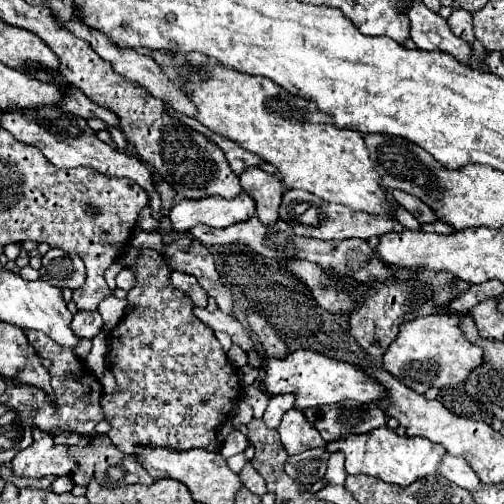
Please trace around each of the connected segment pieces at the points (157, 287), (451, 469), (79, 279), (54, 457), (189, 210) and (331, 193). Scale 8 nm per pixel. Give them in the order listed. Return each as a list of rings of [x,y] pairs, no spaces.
[[[139,250],[135,264],[135,288],[127,294],[125,318],[109,334],[109,362],[117,378],[119,392],[103,394],[101,406],[111,424],[107,436],[125,454],[135,454],[135,446],[167,446],[177,450],[215,450],[217,428],[229,420],[233,406],[241,400],[241,380],[235,366],[229,364],[213,330],[193,314],[193,302],[181,290],[169,284],[169,266],[155,250]]]
[[[447,454],[445,464],[441,464],[441,476],[445,476],[453,484],[457,484],[469,492],[477,492],[481,488],[481,480],[469,468],[467,460],[461,460],[461,456],[449,456]]]
[[[49,250],[43,256],[43,264],[39,268],[41,280],[57,286],[77,290],[85,282],[85,266],[79,256],[65,254],[63,250]]]
[[[33,428],[33,444],[11,460],[11,470],[17,476],[25,478],[43,478],[43,476],[65,476],[77,468],[77,462],[69,458],[67,446],[55,444],[51,434]]]
[[[241,192],[235,200],[225,198],[181,200],[169,210],[169,220],[175,232],[189,232],[199,224],[211,228],[227,228],[231,224],[249,220],[253,214],[255,202],[245,192]]]
[[[209,64],[205,68],[213,74],[213,78],[197,86],[193,94],[189,94],[189,98],[199,108],[197,120],[205,124],[211,132],[237,142],[241,148],[273,164],[279,170],[287,188],[307,190],[325,202],[337,202],[351,210],[361,210],[377,216],[395,216],[395,208],[387,200],[387,194],[391,194],[393,190],[381,184],[381,176],[377,176],[377,170],[369,160],[363,136],[359,132],[353,132],[349,128],[337,128],[333,124],[333,116],[321,112],[315,102],[289,94],[285,88],[265,76],[241,74],[221,64]]]

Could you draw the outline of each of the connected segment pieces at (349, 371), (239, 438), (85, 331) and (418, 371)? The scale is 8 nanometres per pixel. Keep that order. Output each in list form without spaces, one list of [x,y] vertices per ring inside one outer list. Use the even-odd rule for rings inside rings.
[[[295,350],[291,352],[285,360],[269,358],[265,366],[265,378],[263,378],[267,394],[293,394],[295,396],[295,408],[305,410],[311,406],[321,406],[321,404],[337,404],[341,400],[353,398],[361,404],[375,404],[377,398],[385,396],[385,390],[369,376],[361,372],[361,368],[333,360],[327,356],[321,356],[313,350]]]
[[[231,430],[231,432],[227,434],[227,438],[225,438],[225,442],[223,442],[221,454],[223,454],[225,458],[229,458],[229,456],[233,456],[233,454],[243,452],[245,446],[247,446],[247,438],[245,438],[239,430]]]
[[[77,312],[71,322],[71,330],[81,338],[95,338],[103,328],[103,320],[99,312]]]
[[[421,316],[399,326],[399,334],[383,356],[383,368],[401,380],[417,394],[425,394],[429,388],[449,388],[463,382],[469,372],[481,362],[481,348],[467,342],[457,328],[459,320],[453,316]]]

